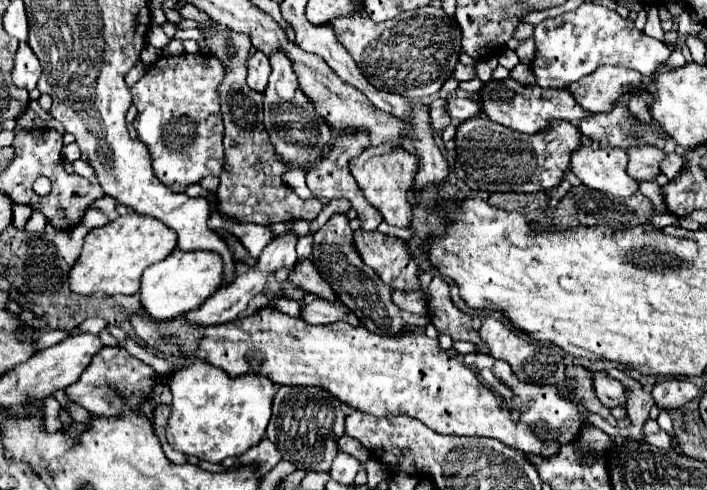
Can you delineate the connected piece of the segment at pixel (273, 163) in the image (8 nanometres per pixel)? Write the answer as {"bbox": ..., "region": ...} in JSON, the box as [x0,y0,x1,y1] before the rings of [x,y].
{"bbox":[199,20,323,224],"region":[[[211,20],[209,26],[199,24],[199,30],[205,34],[205,44],[209,46],[209,54],[223,62],[225,74],[219,84],[219,104],[225,124],[225,166],[223,174],[219,176],[221,184],[215,190],[219,198],[219,210],[223,214],[231,214],[233,218],[241,218],[243,222],[257,222],[257,224],[273,224],[285,222],[287,218],[317,218],[323,204],[313,198],[313,202],[301,200],[283,180],[281,174],[287,170],[279,158],[275,158],[275,150],[267,142],[267,132],[263,130],[263,94],[251,90],[245,82],[247,76],[247,62],[249,62],[249,38],[223,38],[219,34],[217,22]]]}

